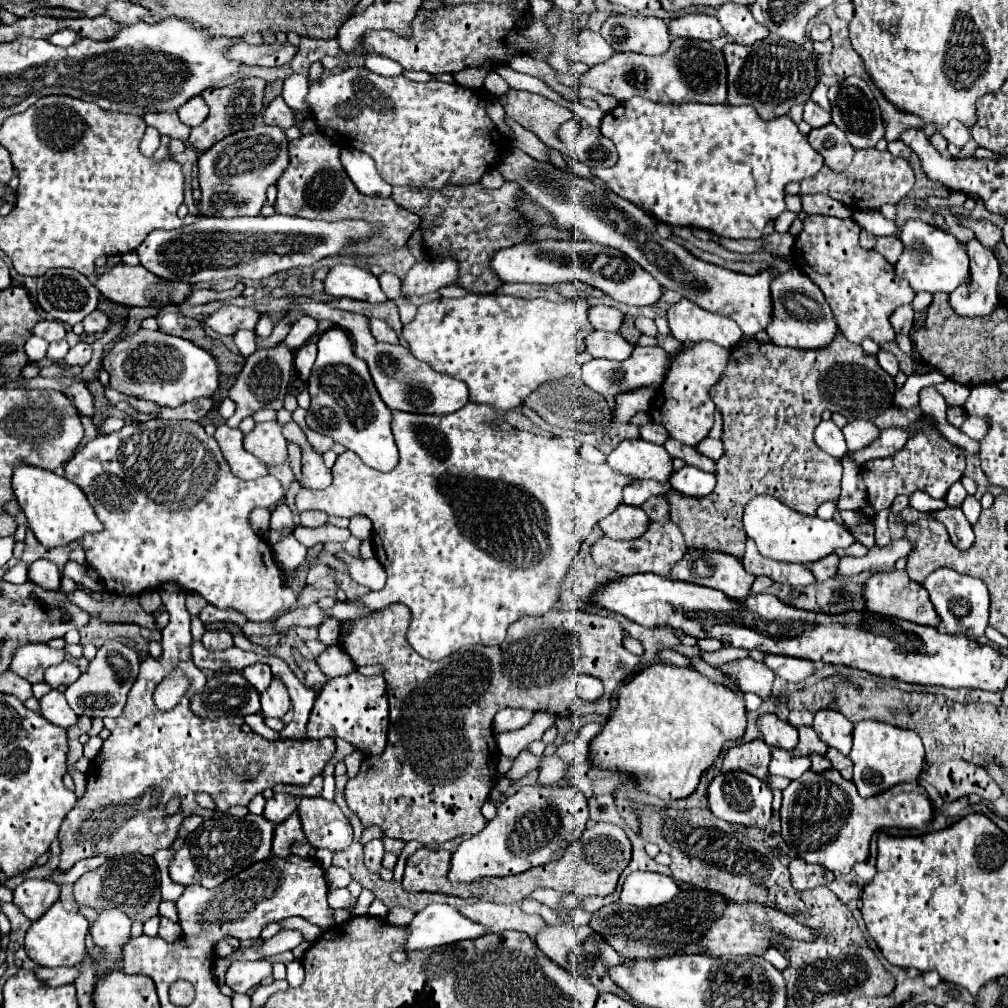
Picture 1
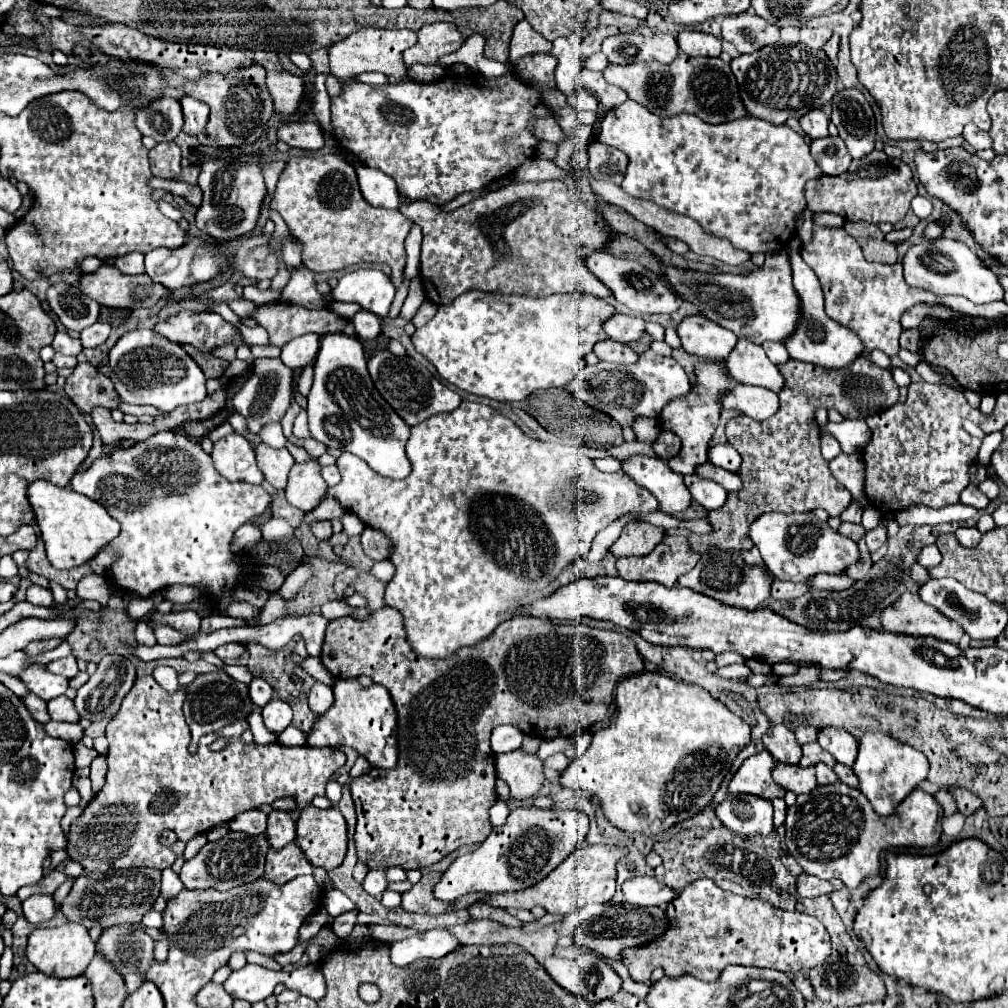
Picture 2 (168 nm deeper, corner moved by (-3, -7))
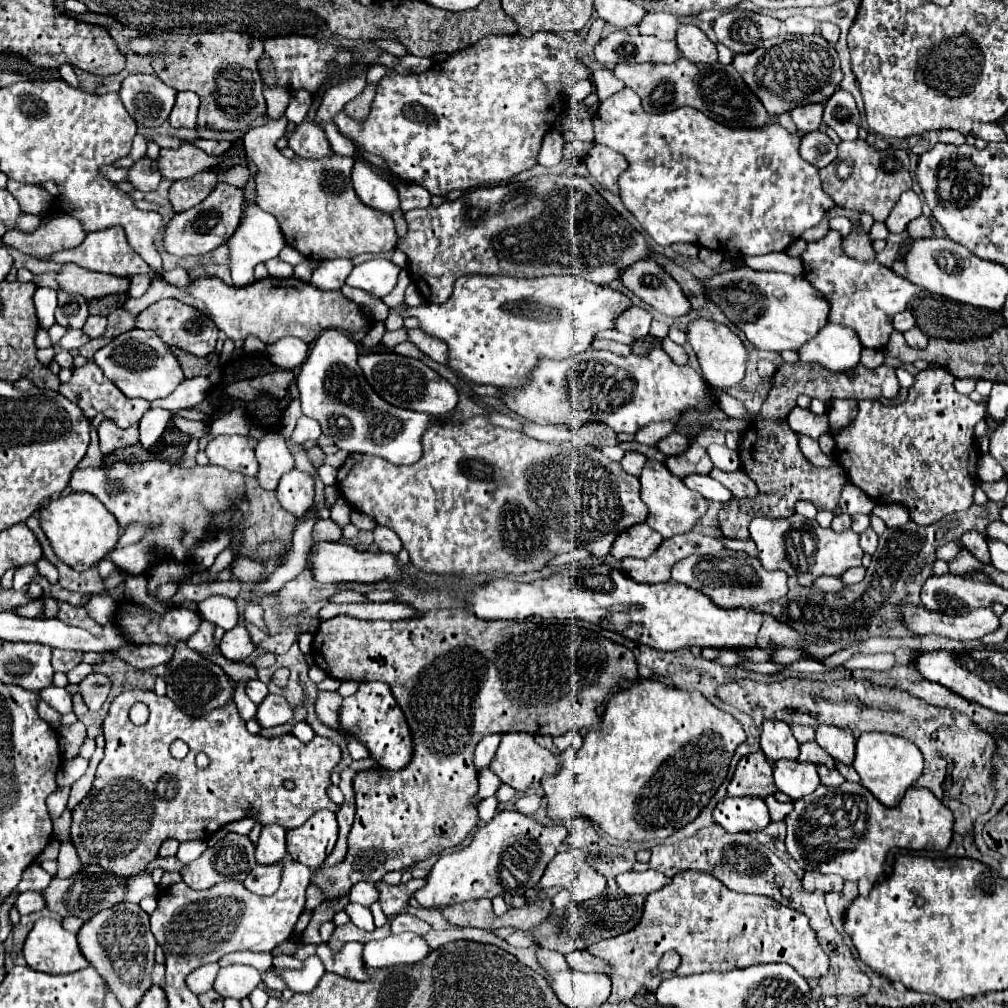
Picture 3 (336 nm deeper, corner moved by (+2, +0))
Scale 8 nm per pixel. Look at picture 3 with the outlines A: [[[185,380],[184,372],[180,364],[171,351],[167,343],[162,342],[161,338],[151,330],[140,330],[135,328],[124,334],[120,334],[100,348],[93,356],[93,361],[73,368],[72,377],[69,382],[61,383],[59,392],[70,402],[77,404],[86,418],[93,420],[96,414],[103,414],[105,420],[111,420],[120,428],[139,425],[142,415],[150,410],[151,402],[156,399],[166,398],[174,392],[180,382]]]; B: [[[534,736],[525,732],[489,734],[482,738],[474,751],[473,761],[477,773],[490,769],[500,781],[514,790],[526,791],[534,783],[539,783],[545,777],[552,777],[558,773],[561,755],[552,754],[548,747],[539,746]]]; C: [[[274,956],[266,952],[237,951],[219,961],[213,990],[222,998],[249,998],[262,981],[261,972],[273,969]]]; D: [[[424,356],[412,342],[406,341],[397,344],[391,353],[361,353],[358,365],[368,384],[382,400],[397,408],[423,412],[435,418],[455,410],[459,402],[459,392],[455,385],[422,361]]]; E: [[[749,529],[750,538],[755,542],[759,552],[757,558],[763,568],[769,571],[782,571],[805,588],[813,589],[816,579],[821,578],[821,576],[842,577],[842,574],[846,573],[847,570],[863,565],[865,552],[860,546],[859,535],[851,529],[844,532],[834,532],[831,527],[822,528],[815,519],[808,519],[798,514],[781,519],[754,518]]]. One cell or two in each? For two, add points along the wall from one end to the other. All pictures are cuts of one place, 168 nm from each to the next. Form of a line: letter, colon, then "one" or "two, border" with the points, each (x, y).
A: two, border (94, 361), (101, 371), (127, 396), (143, 397), (150, 402)
B: two, border (501, 735), (497, 749), (489, 763), (489, 768)
C: two, border (220, 967), (231, 963), (243, 963), (253, 966), (260, 973)
D: two, border (392, 352), (407, 356), (421, 360)
E: one

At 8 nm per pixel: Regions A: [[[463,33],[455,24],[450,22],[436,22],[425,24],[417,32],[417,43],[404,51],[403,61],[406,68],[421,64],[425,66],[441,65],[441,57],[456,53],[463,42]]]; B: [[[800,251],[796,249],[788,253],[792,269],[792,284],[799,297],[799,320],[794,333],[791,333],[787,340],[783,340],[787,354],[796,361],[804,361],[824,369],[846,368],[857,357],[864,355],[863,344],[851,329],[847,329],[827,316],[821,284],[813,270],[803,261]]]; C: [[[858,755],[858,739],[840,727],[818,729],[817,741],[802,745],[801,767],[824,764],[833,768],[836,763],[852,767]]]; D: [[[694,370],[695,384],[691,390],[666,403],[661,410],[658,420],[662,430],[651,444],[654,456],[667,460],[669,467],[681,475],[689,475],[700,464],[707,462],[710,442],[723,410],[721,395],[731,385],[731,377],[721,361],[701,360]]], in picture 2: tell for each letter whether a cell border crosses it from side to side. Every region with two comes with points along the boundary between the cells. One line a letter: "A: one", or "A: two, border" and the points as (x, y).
A: one
B: one
C: two, border (817, 741), (827, 751), (838, 762)
D: two, border (662, 430), (670, 430), (680, 441), (678, 451), (667, 460)

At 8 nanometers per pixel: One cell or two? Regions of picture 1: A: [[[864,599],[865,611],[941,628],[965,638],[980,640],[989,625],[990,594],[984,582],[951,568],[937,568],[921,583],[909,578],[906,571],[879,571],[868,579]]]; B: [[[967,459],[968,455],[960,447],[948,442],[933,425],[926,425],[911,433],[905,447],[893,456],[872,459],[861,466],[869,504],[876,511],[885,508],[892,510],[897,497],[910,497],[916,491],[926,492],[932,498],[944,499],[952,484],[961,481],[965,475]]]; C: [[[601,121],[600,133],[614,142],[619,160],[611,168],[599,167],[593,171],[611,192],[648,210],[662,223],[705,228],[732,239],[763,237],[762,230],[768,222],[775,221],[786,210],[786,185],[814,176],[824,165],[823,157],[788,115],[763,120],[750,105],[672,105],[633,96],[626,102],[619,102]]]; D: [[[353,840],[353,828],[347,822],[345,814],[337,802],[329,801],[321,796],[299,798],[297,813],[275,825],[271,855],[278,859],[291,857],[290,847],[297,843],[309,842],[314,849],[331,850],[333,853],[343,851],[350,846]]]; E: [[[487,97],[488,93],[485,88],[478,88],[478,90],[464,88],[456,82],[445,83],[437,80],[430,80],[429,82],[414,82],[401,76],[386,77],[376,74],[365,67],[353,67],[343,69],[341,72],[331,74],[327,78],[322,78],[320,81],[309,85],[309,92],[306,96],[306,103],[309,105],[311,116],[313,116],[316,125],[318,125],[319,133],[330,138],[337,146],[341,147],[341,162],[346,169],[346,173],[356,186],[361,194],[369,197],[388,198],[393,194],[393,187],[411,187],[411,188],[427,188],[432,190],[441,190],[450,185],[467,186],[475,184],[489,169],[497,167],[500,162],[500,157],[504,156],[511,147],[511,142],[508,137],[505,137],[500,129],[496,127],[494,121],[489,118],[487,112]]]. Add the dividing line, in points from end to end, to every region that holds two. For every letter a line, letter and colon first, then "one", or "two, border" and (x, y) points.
A: two, border (921, 583), (940, 618), (940, 627)
B: one
C: one
D: two, border (297, 812), (301, 830), (307, 841)
E: two, border (341, 149), (354, 148), (367, 153), (374, 163), (377, 172), (392, 187)

